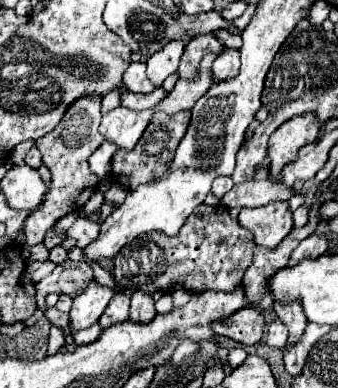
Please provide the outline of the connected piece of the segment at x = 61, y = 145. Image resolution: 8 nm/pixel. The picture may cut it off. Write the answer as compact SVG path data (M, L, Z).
M89 96L77 100L69 110L65 112L59 126L49 132L47 136L37 140L37 148L43 154L43 162L51 170L51 188L45 196L45 202L37 208L37 212L31 212L25 220L25 244L35 246L43 242L45 232L63 216L79 210L91 194L93 188L99 184L99 178L89 170L89 156L105 142L105 138L99 134L99 122L101 122L101 98Z

